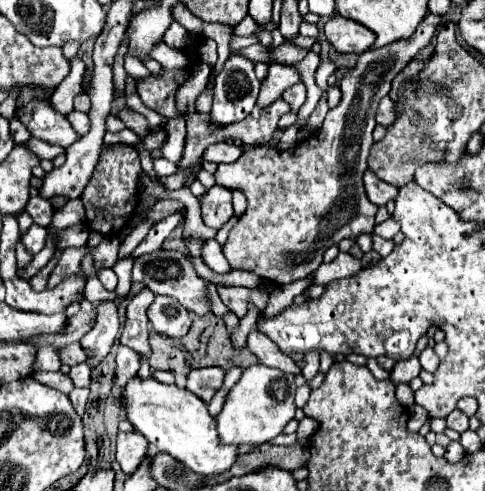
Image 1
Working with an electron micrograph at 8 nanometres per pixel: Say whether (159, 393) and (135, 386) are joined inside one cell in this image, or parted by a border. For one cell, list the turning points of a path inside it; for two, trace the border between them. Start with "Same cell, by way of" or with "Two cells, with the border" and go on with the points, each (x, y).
Same cell, by way of (146, 396)

